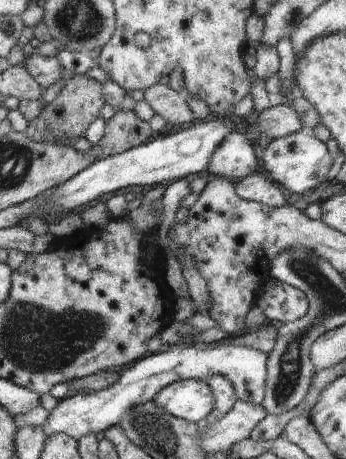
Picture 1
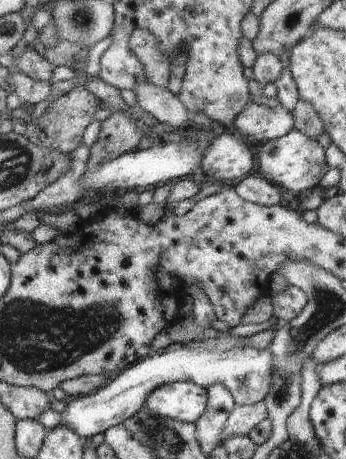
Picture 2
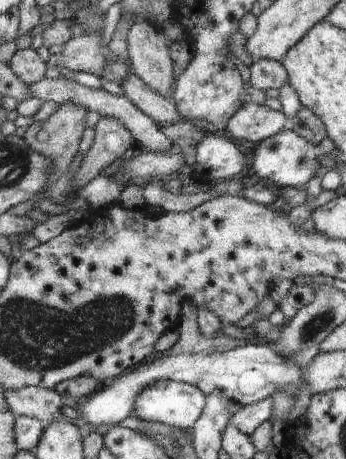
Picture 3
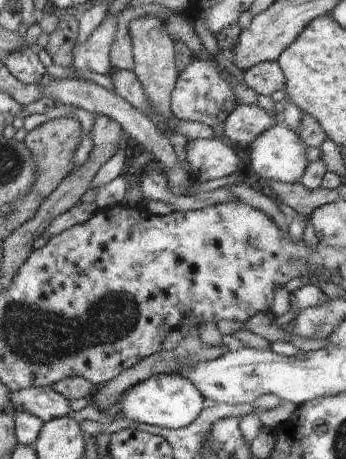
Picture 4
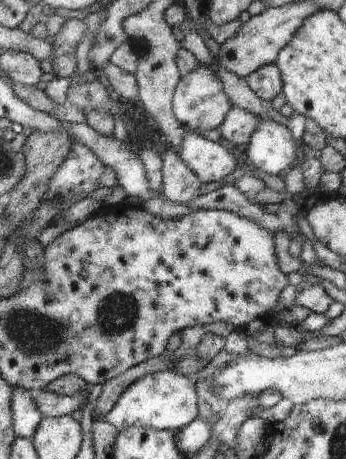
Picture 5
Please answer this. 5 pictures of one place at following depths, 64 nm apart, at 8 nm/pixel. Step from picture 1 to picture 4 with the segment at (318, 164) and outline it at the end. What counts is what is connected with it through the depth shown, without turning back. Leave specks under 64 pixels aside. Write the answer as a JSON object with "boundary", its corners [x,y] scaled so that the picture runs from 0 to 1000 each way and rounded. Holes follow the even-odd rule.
{"boundary":[[[818,270],[777,279],[772,288],[760,288],[754,296],[743,296],[725,309],[725,331],[720,331],[720,362],[731,366],[731,375],[760,388],[760,392],[783,392],[783,397],[818,397],[818,401],[864,401],[876,375],[887,370],[887,362],[899,353],[887,353],[882,344],[887,318],[882,309],[835,279],[824,279]]]}

